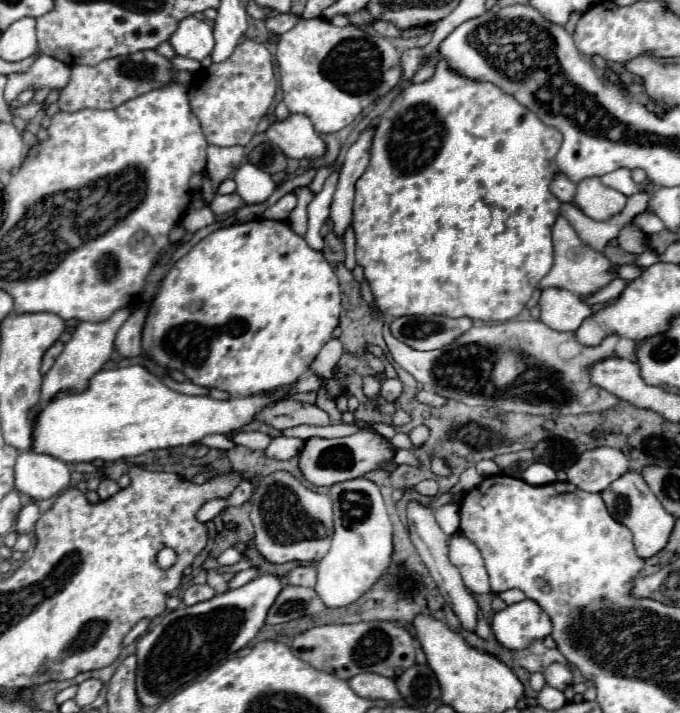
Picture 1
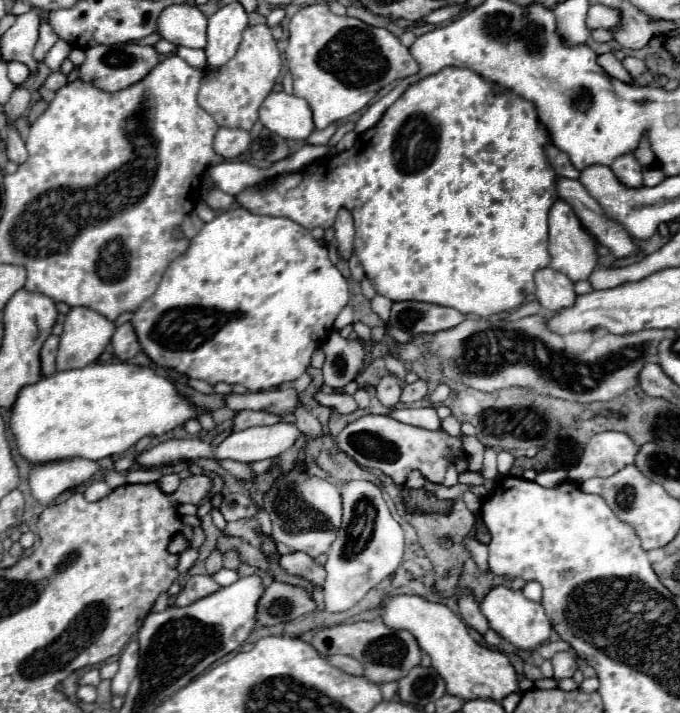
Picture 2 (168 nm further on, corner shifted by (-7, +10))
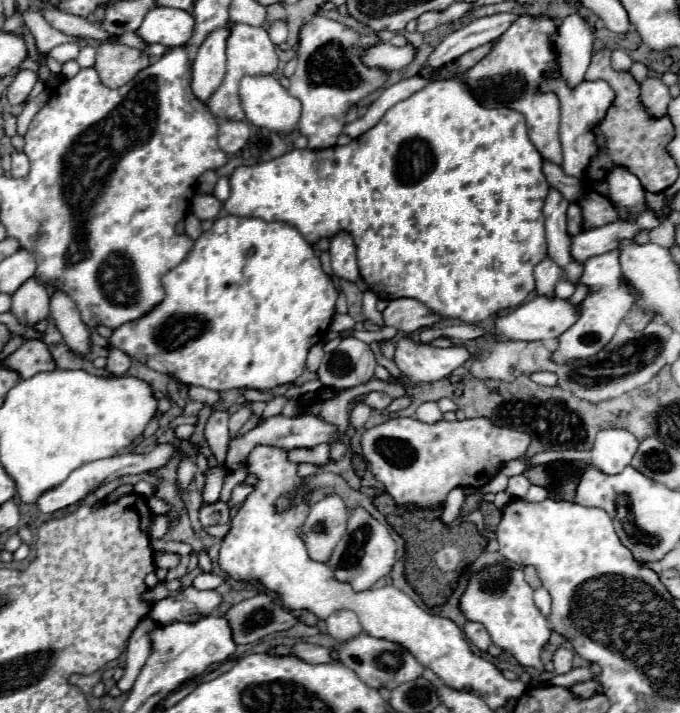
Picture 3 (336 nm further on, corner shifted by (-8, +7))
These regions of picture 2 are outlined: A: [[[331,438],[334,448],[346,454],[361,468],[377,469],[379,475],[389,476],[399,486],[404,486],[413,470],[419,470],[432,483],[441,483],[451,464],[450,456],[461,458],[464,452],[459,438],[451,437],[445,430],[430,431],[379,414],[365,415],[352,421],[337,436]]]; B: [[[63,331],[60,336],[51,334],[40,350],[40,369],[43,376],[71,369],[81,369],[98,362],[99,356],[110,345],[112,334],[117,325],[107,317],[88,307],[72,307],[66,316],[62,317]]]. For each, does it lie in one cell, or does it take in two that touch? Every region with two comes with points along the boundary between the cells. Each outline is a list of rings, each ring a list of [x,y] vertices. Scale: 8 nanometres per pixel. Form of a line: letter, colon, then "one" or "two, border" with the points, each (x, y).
A: one
B: two, border (60, 336), (55, 356), (56, 371)

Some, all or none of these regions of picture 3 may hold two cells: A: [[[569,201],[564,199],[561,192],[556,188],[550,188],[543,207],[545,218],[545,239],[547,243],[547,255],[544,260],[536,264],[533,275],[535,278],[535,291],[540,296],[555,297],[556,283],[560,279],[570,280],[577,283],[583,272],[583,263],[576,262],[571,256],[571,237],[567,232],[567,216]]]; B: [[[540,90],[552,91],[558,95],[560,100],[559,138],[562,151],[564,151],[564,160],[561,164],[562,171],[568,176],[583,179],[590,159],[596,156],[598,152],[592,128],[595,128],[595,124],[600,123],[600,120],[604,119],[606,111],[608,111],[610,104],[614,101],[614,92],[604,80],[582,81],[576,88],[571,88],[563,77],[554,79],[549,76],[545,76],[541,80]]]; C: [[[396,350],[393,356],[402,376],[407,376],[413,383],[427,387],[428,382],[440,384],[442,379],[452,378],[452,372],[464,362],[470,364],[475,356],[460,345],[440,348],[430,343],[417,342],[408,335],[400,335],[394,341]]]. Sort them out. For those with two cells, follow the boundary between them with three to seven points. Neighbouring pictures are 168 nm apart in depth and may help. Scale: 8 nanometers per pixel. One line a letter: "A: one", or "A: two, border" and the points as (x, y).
A: two, border (547, 254), (561, 269), (564, 277)
B: one
C: one

